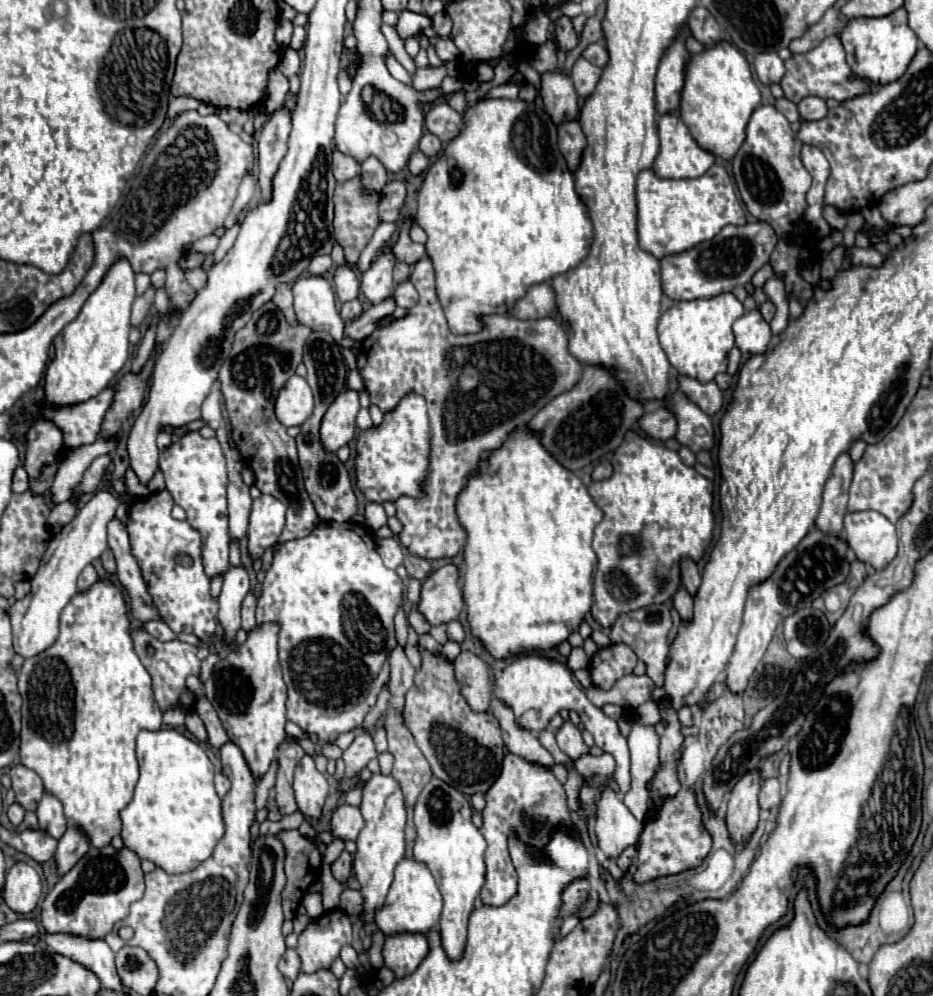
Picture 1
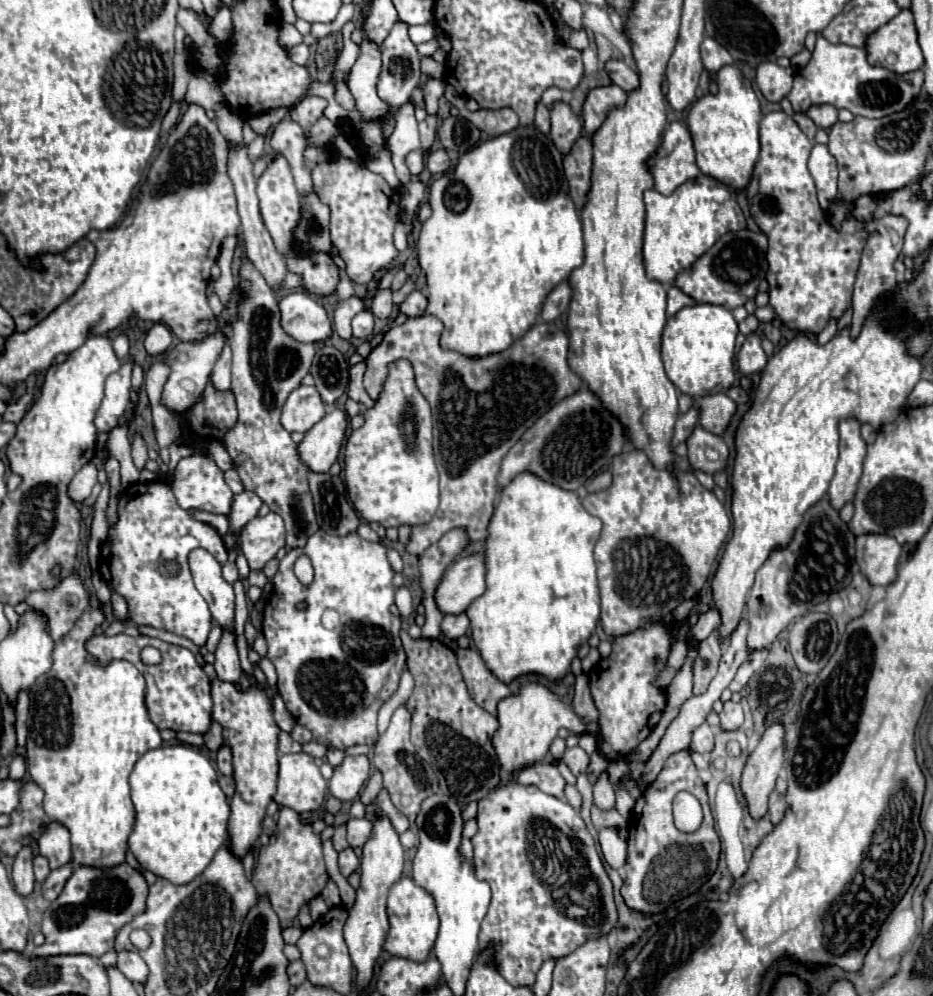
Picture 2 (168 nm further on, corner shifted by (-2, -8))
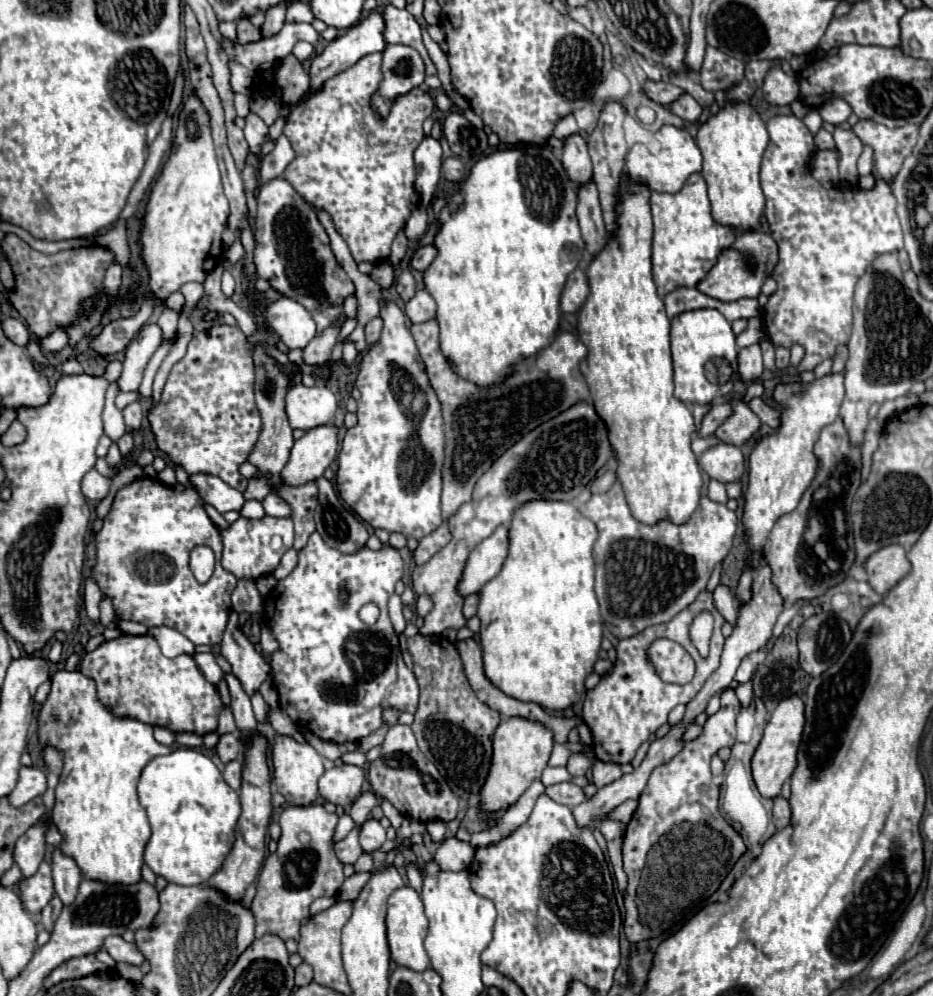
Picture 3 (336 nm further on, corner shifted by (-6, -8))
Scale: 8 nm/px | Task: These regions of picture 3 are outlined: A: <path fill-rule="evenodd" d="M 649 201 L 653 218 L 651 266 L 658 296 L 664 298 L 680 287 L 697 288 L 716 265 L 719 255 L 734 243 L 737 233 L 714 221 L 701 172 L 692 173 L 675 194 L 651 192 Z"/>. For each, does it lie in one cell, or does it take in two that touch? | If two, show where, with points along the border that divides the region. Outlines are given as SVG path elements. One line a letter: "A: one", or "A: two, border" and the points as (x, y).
A: one

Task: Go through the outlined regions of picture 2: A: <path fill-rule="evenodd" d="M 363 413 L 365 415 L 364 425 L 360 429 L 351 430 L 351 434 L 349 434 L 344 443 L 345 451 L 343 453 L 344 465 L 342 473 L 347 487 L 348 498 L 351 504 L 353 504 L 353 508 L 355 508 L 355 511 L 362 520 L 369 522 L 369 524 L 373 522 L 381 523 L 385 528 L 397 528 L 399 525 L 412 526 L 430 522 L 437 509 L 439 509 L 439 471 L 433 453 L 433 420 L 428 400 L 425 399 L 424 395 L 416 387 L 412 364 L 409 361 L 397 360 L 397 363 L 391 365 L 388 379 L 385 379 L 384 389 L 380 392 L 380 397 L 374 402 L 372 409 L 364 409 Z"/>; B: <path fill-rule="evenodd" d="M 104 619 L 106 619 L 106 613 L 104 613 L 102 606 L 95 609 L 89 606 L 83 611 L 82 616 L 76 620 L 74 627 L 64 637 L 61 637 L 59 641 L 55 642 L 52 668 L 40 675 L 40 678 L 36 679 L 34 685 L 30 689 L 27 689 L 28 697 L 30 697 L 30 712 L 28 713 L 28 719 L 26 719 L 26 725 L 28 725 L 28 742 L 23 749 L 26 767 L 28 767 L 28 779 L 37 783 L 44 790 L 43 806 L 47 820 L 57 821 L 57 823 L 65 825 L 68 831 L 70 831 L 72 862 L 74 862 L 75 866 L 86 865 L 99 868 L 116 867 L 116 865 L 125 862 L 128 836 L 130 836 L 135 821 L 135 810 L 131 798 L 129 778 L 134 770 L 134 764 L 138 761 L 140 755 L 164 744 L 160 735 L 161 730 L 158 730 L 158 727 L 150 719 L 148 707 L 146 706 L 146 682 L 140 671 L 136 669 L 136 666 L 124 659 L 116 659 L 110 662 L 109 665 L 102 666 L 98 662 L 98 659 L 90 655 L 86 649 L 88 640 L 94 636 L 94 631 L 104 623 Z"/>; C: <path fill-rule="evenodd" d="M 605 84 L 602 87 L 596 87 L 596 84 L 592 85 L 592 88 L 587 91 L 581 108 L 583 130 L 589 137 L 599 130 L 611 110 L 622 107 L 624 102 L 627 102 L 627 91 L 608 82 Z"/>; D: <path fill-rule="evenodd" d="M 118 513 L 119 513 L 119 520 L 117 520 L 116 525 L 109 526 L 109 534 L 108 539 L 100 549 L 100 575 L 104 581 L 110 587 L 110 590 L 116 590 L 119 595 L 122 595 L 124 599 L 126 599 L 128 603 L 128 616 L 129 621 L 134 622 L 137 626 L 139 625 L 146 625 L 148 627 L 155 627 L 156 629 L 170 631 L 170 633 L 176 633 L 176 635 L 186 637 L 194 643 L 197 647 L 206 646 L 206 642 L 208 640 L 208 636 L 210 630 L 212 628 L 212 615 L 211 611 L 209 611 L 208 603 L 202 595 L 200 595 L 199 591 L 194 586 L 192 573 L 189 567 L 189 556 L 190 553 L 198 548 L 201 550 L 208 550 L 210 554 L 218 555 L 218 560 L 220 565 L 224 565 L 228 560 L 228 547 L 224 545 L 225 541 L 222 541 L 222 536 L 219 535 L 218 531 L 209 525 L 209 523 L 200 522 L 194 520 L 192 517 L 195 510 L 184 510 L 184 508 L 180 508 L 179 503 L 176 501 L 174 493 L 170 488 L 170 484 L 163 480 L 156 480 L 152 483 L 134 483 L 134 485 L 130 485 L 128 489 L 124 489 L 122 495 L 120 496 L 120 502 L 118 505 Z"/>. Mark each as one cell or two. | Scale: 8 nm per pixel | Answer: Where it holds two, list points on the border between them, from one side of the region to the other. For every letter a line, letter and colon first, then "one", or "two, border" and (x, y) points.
A: one
B: one
C: one
D: one

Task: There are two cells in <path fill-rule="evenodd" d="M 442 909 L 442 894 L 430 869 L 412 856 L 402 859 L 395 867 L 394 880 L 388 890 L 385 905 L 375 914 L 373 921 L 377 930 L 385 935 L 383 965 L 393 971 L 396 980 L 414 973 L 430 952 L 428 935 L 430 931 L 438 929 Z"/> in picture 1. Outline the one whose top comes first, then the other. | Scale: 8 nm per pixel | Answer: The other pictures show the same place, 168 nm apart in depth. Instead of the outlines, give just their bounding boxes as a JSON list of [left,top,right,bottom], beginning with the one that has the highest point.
[[373,856,442,937],[382,933,430,979]]

